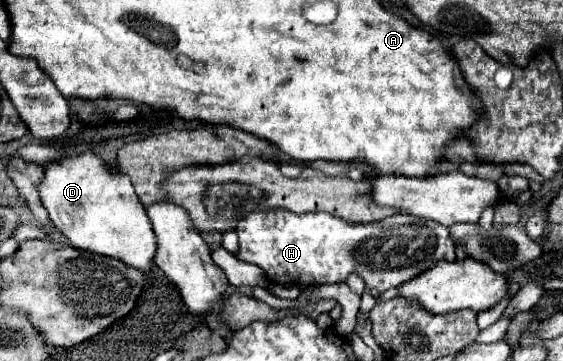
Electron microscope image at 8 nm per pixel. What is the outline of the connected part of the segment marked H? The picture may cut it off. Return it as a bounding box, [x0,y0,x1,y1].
[235,208,457,292]

